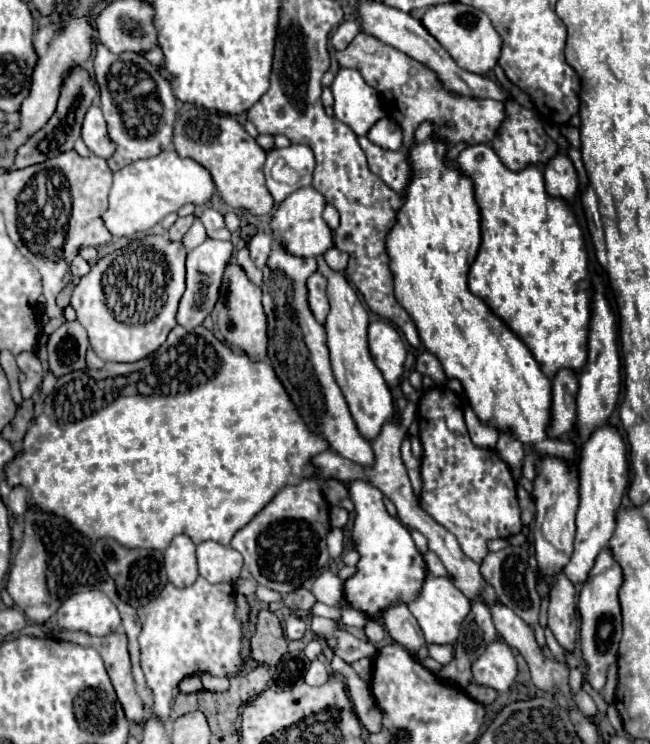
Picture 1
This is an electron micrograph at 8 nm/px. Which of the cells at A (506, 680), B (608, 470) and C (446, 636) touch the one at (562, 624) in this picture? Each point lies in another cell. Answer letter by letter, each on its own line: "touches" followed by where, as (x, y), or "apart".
A: apart
B: touches (569, 579)
C: apart

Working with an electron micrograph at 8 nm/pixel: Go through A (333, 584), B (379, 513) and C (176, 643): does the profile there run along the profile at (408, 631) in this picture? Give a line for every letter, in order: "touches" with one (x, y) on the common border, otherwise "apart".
A: apart
B: touches (393, 604)
C: apart

